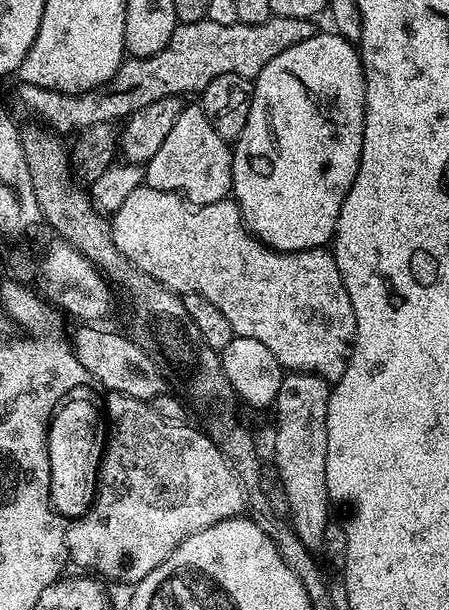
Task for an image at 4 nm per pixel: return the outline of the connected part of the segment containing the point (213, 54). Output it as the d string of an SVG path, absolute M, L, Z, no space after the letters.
M268 18L266 24L214 24L210 21L180 22L170 36L166 48L149 58L125 57L118 72L106 84L81 94L63 94L44 90L41 86L21 85L16 98L32 118L41 118L49 131L60 136L79 132L88 125L103 122L119 123L132 115L133 110L146 108L154 100L180 98L184 94L199 95L200 91L223 74L237 74L255 79L257 74L286 48L294 48L314 33L314 26L306 18Z

